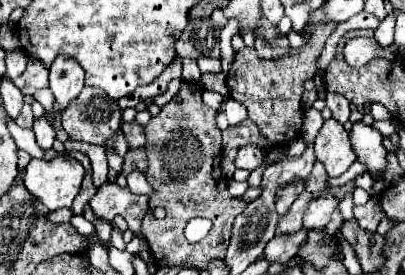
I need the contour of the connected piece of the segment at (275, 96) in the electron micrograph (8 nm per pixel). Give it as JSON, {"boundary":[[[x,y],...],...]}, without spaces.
{"boundary":[[[322,23],[314,27],[314,31],[306,35],[302,49],[290,49],[280,59],[260,59],[254,47],[244,47],[236,53],[234,63],[226,75],[230,97],[248,109],[248,117],[258,125],[260,133],[266,135],[270,143],[288,145],[300,135],[304,117],[300,97],[304,93],[304,81],[314,79],[318,71],[318,57],[334,29],[336,23]]]}

